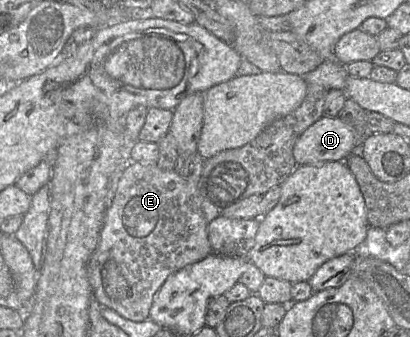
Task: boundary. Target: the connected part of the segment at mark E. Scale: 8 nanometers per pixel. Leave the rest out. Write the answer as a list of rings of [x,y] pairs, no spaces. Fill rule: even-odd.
[[[136,162],[124,171],[106,210],[98,244],[87,264],[92,295],[101,307],[111,308],[131,321],[148,320],[154,295],[167,277],[212,253],[202,198],[199,182],[191,182],[174,170],[164,171],[156,164]]]

